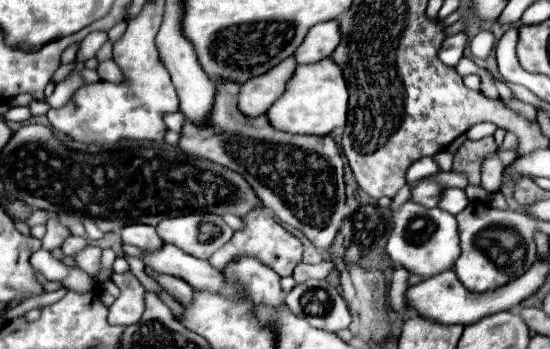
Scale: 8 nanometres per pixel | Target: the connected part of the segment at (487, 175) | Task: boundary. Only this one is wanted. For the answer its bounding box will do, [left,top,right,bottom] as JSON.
[482,152,504,192]

